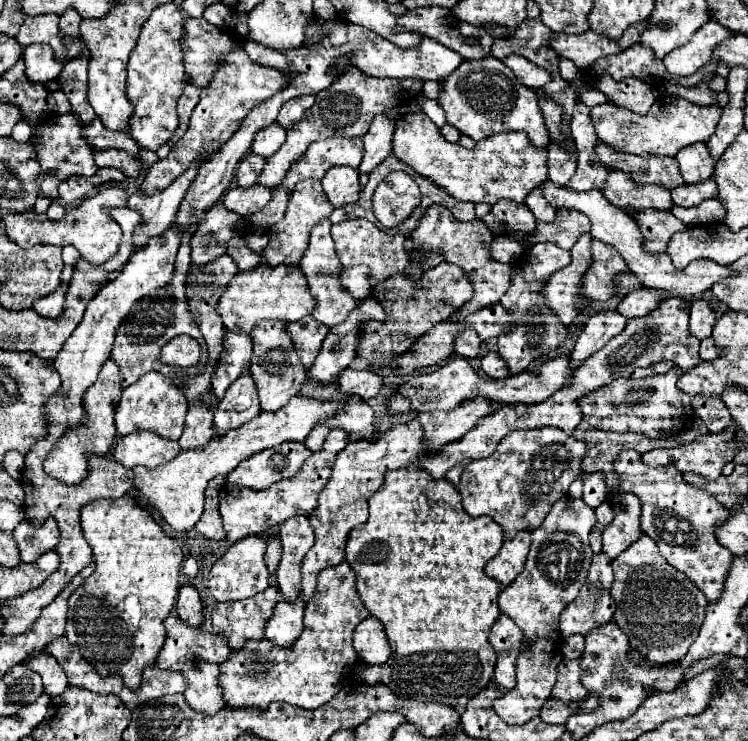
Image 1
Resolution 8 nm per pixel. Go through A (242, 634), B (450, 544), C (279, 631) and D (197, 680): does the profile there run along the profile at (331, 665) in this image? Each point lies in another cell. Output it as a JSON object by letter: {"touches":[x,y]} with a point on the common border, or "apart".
{"A":{"touches":[246,644]},"B":{"touches":[356,587]},"C":{"touches":[300,634]},"D":{"touches":[221,687]}}

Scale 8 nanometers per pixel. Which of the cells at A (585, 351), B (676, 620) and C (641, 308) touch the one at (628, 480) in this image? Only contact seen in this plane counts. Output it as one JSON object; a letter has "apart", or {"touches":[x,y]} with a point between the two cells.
{"A":"apart","B":{"touches":[676,567]},"C":"apart"}

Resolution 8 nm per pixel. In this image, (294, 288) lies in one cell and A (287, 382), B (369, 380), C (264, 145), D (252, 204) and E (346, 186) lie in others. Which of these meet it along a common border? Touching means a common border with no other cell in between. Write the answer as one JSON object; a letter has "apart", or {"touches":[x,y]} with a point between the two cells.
{"A":{"touches":[266,318]},"B":"apart","C":"apart","D":"apart","E":"apart"}

